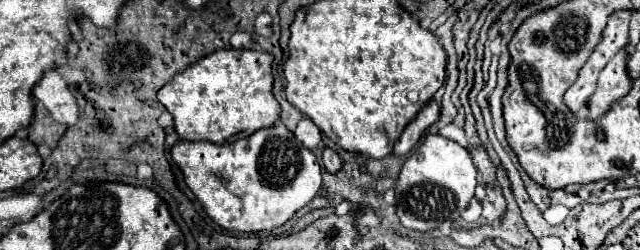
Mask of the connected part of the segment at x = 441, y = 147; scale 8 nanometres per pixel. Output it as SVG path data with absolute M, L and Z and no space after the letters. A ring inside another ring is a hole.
M427 133L417 151L409 153L395 185L395 213L403 227L413 231L433 231L445 221L459 219L477 187L477 167L465 147L443 137Z

